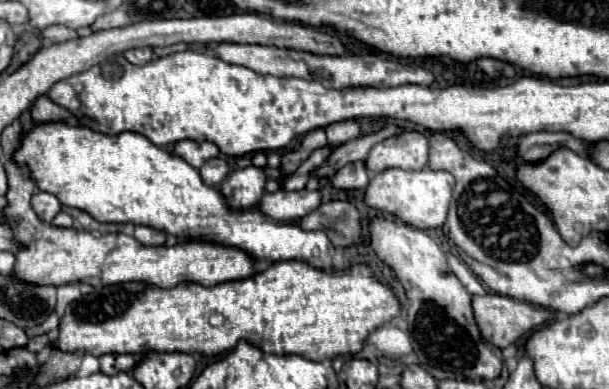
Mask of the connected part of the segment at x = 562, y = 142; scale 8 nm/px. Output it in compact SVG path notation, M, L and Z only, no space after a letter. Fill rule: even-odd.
M535 132L535 134L527 134L521 136L519 146L517 146L517 160L523 162L537 162L541 158L547 158L553 150L557 148L569 148L581 156L591 156L593 144L581 138L575 138L567 132Z

